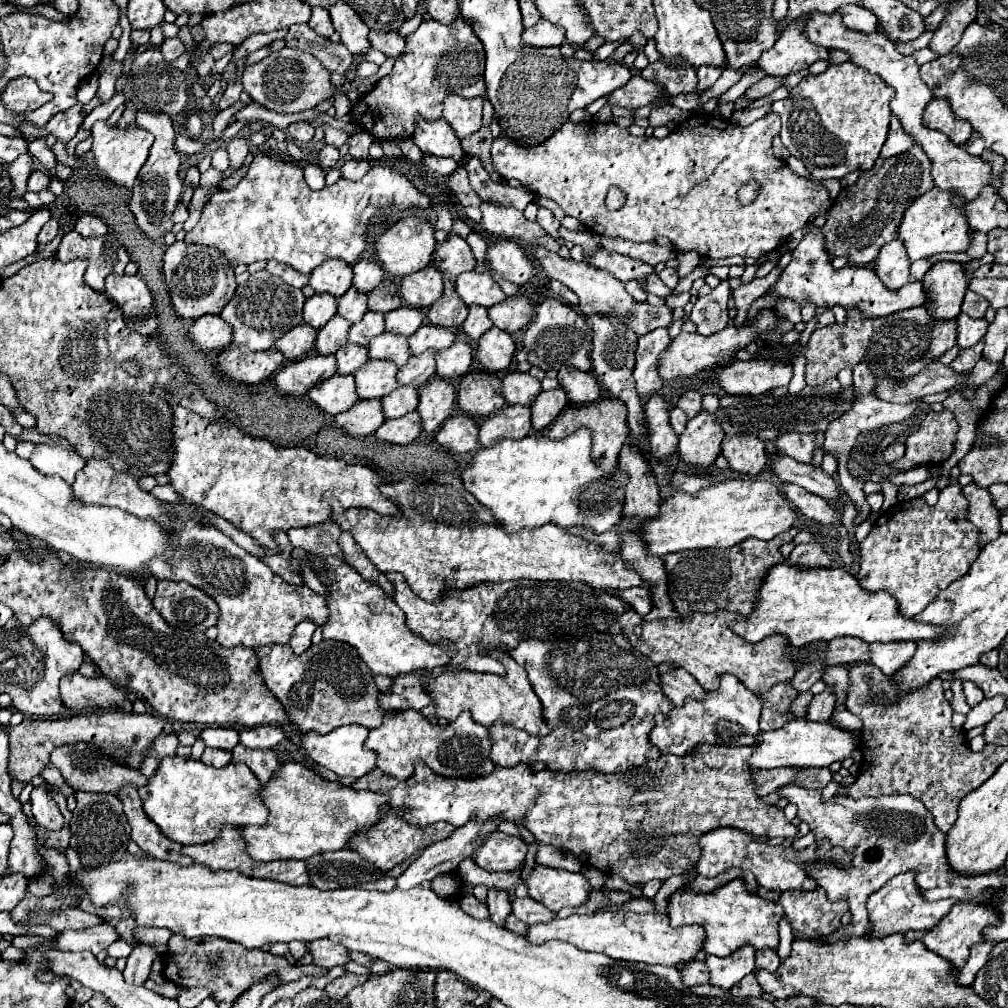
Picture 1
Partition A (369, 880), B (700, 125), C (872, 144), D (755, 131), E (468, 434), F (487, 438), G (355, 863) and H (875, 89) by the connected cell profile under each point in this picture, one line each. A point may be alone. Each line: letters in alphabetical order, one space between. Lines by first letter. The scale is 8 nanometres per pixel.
A G
B D
C H
E
F

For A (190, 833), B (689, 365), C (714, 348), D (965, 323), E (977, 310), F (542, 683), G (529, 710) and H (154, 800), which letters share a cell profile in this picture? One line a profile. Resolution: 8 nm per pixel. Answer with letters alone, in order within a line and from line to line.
A H
B C
D
E
F
G

